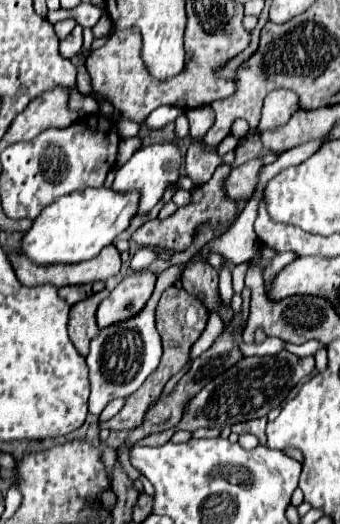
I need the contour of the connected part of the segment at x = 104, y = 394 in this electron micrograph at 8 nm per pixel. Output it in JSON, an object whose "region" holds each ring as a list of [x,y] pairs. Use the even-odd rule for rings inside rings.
{"region":[[[171,266],[167,268],[155,286],[155,292],[151,296],[151,300],[147,302],[145,310],[141,314],[137,314],[131,320],[119,322],[115,326],[109,326],[105,330],[101,330],[101,334],[91,342],[91,352],[87,356],[87,366],[89,366],[89,380],[91,380],[91,396],[89,396],[89,412],[99,416],[103,412],[103,408],[115,400],[115,398],[123,398],[133,394],[135,390],[139,390],[139,386],[147,380],[147,376],[151,372],[155,372],[155,368],[159,366],[159,358],[161,358],[161,338],[155,330],[155,306],[159,302],[161,292],[173,284],[173,280],[183,272],[183,268],[179,266]]]}

